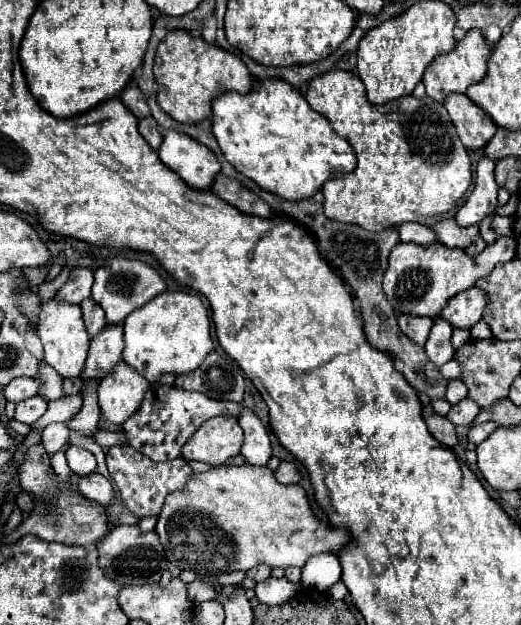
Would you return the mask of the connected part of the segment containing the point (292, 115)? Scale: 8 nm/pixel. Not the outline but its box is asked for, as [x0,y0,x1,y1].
[211,79,357,199]

